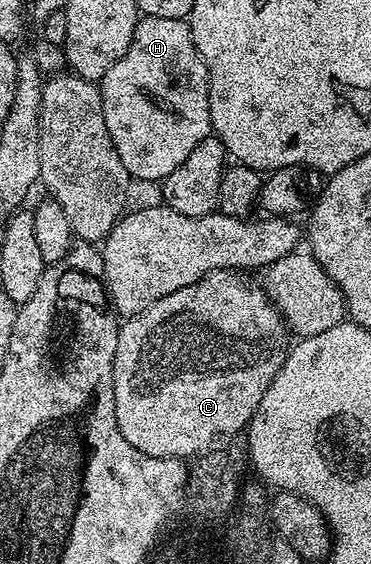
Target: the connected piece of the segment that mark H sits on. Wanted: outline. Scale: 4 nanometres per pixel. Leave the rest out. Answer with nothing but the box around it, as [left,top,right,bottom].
[98,16,213,182]

